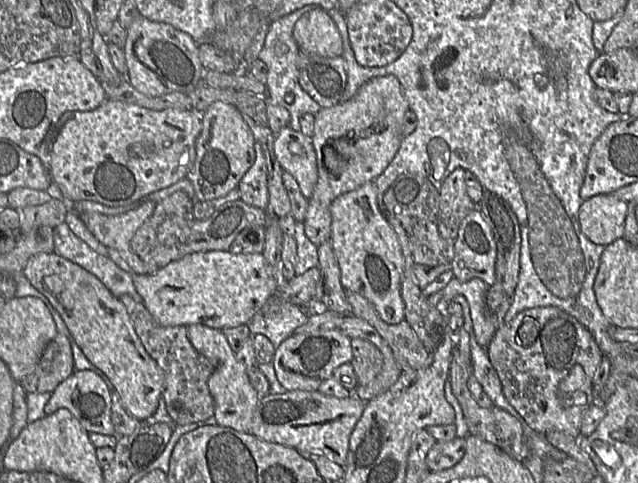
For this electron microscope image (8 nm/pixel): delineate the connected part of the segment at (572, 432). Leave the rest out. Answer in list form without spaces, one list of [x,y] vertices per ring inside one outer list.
[[[552,306],[525,309],[511,321],[499,326],[487,347],[487,354],[501,382],[505,398],[532,430],[543,434],[559,430],[573,438],[580,434],[581,419],[588,406],[565,406],[559,398],[558,387],[575,364],[581,365],[592,379],[602,361],[603,353],[591,332],[576,318]]]

